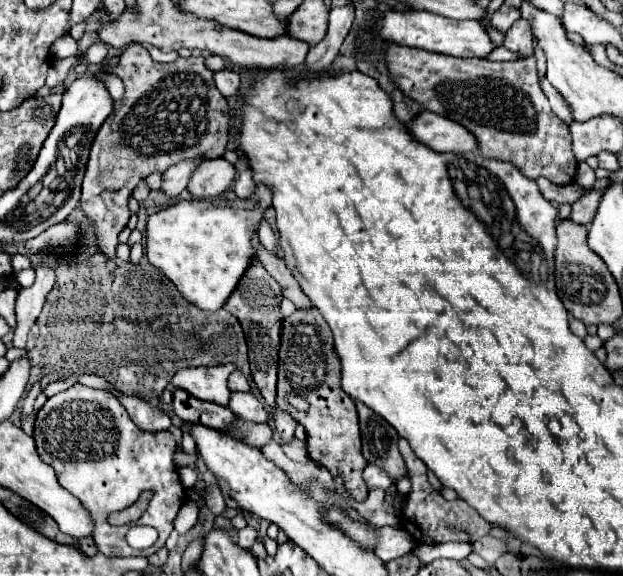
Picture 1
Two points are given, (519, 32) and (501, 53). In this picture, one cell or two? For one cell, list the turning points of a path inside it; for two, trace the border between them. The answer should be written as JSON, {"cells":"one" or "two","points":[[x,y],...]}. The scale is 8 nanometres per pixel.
{"cells":"two","points":[[503,45],[505,46],[505,48],[507,48],[507,50],[510,50],[515,54],[519,54],[521,58]]}

